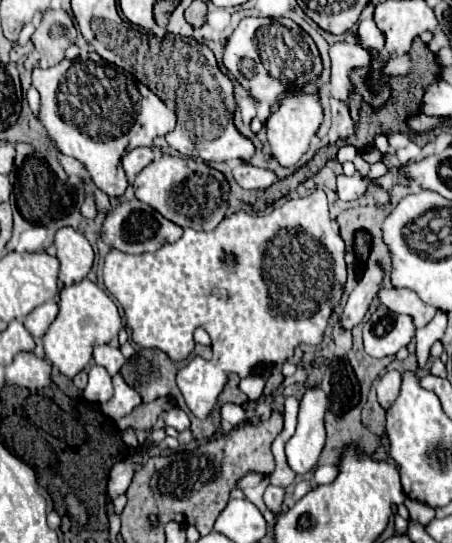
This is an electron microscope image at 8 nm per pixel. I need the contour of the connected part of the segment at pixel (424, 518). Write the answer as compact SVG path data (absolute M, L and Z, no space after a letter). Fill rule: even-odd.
M406 498L404 506L408 508L410 518L412 518L414 522L422 524L422 526L426 526L430 520L434 520L434 508L430 508L430 506L426 506L426 504L418 502L418 500L410 500L410 498Z

